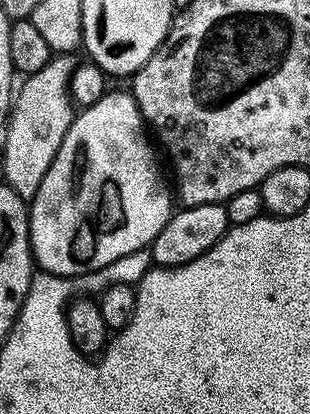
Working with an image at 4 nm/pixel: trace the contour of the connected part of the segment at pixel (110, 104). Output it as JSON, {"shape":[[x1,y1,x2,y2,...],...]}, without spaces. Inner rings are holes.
{"shape":[[105,91,101,100,75,113,75,120,62,139,57,156,50,163,28,209,32,258,41,273,69,278,80,276,151,245,152,239,160,233,162,226,166,226,174,211,173,189,160,173,157,149,154,144,152,149,151,143,149,129,131,91]]}

